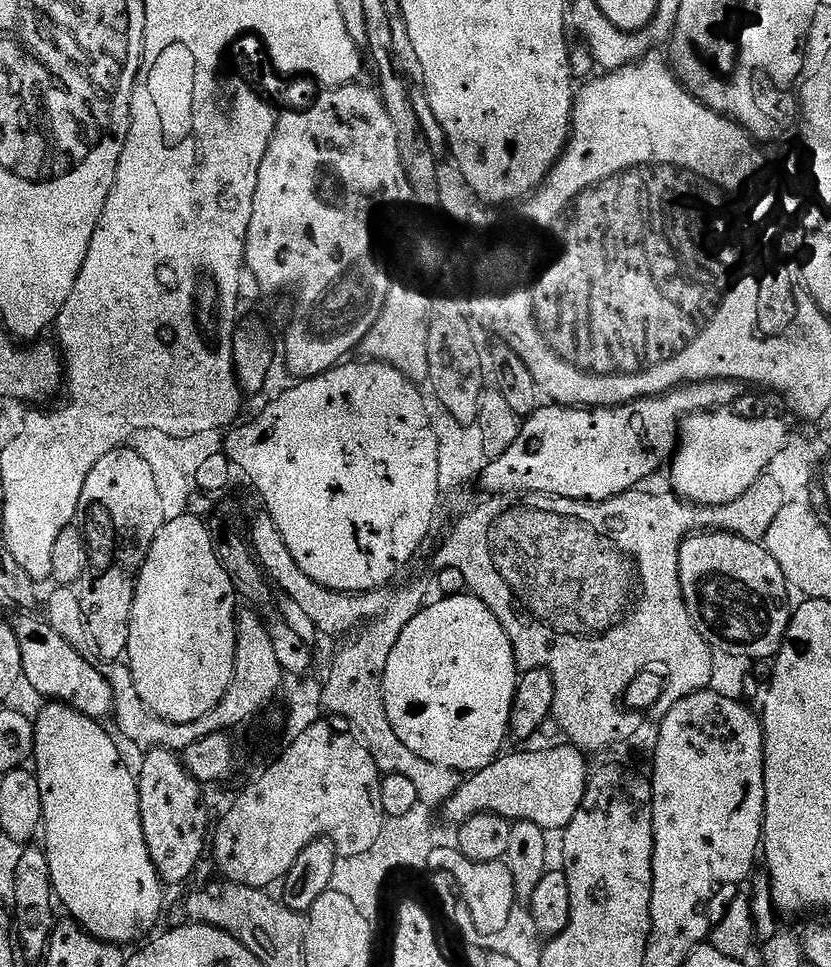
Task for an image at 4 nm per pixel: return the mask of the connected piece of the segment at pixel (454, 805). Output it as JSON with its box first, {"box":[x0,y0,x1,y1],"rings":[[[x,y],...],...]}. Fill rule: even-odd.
{"box":[442,742,590,833],"rings":[[[567,742],[557,748],[540,748],[537,752],[512,752],[501,755],[482,770],[461,779],[458,790],[444,805],[442,813],[452,826],[465,824],[483,812],[493,812],[503,820],[532,822],[545,833],[567,828],[578,814],[588,789],[590,767],[577,749]]]}

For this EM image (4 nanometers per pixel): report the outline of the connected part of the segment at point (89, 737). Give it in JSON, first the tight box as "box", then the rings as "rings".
{"box":[32,702,166,946],"rings":[[[48,702],[43,706],[45,708],[34,716],[36,733],[32,755],[38,790],[42,794],[42,847],[48,855],[52,891],[59,907],[61,904],[68,911],[65,913],[95,940],[128,946],[131,940],[147,937],[153,931],[151,928],[160,916],[166,891],[150,858],[150,850],[146,850],[137,777],[133,769],[132,772],[128,769],[116,745],[117,737],[112,737],[101,721],[92,720],[65,704]]]}

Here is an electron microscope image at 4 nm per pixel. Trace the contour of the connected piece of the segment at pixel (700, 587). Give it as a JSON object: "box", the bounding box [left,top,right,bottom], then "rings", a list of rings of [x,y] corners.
{"box":[678,532,793,662],"rings":[[[709,532],[707,534],[693,534],[686,536],[680,544],[680,553],[678,554],[678,570],[680,571],[680,586],[682,588],[682,598],[686,602],[686,610],[690,614],[690,622],[694,622],[694,630],[704,636],[704,641],[717,653],[725,656],[740,656],[749,662],[759,662],[762,660],[772,660],[779,652],[784,635],[788,629],[788,623],[792,621],[793,609],[788,608],[788,595],[790,589],[788,580],[782,574],[782,566],[774,562],[774,558],[763,543],[755,540],[744,540],[741,536],[732,536],[729,532]]]}

